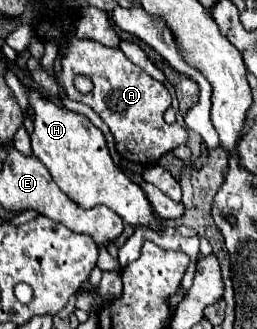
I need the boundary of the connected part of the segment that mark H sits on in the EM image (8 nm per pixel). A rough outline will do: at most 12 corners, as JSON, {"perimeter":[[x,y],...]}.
{"perimeter":[[26,88],[32,154],[82,208],[162,230],[86,116]]}

